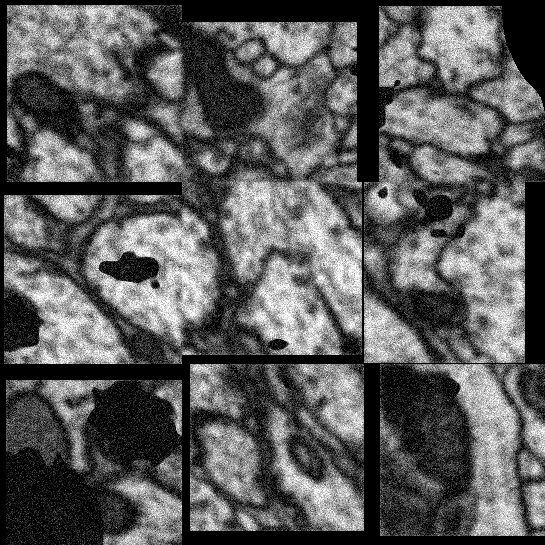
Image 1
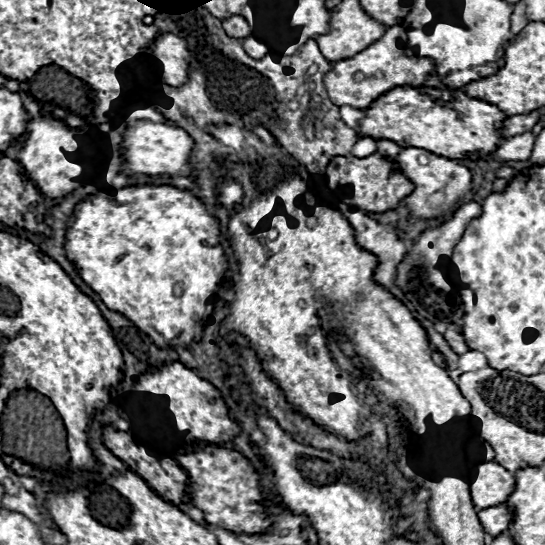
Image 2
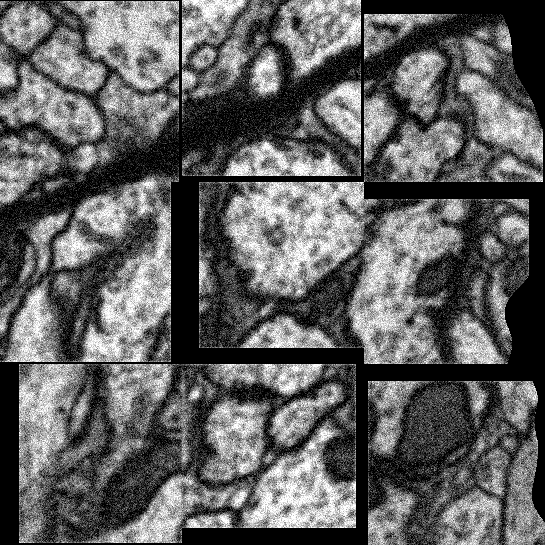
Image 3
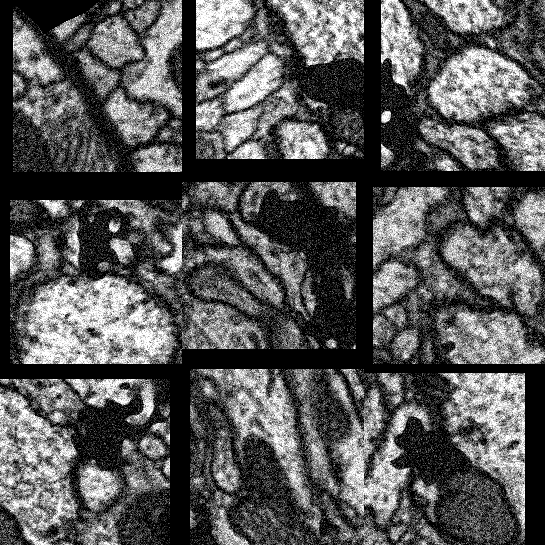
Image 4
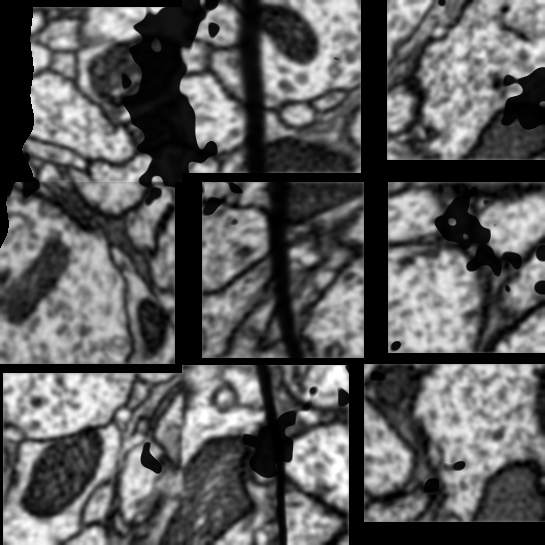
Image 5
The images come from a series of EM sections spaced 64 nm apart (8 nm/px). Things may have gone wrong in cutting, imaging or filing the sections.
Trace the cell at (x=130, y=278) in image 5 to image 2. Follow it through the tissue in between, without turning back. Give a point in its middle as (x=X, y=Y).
(x=422, y=273)

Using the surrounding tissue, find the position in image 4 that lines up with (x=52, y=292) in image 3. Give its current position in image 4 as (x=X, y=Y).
(x=295, y=328)

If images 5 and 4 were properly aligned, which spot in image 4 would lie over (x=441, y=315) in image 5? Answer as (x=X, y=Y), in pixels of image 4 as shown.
(x=59, y=345)

